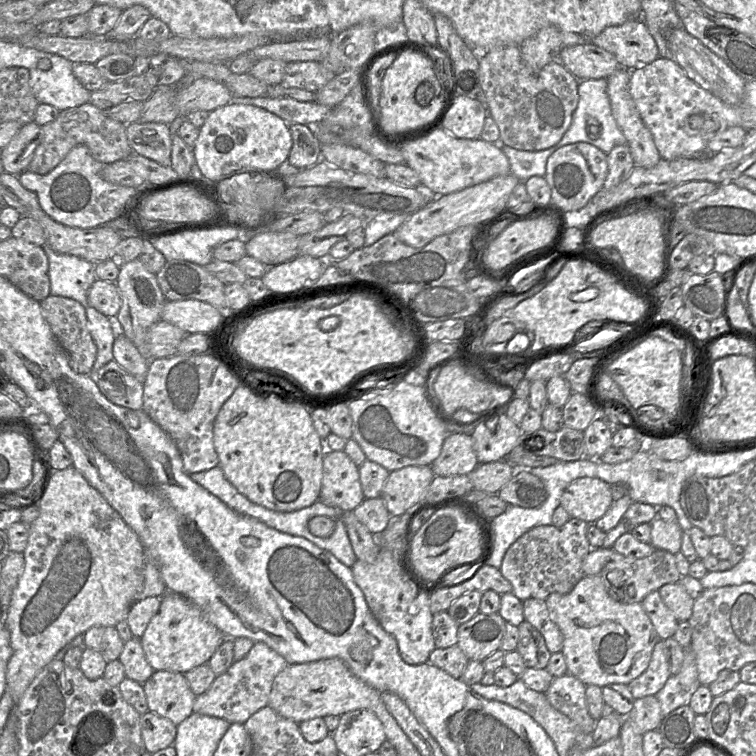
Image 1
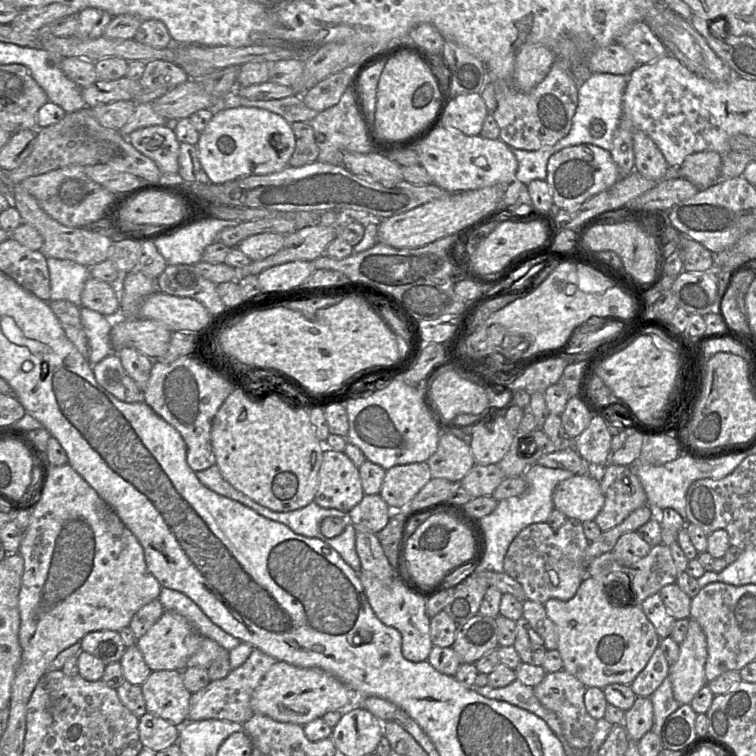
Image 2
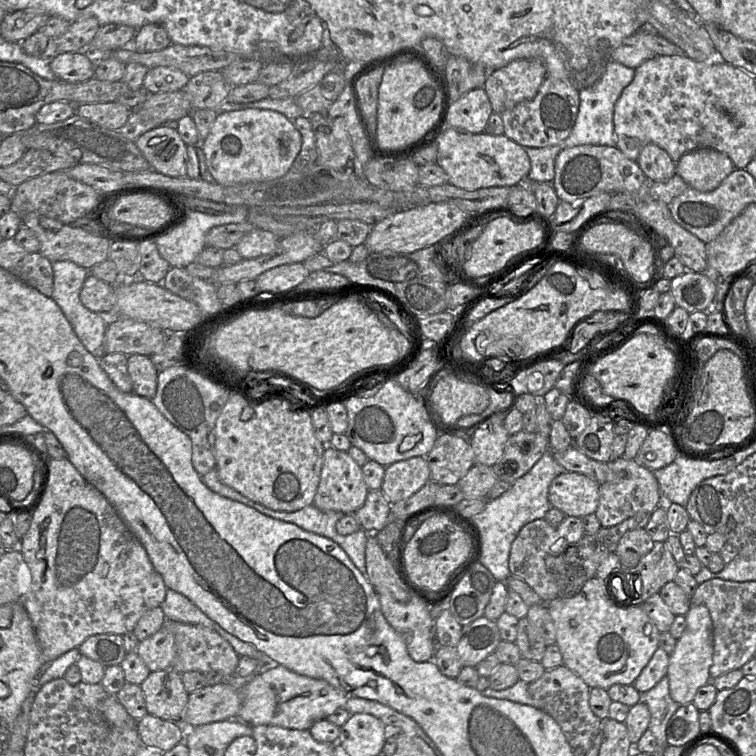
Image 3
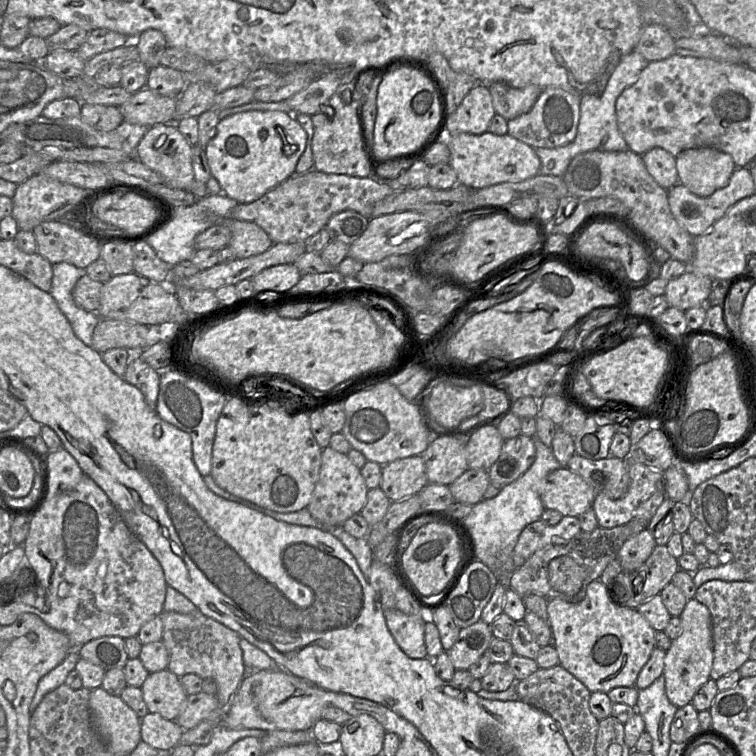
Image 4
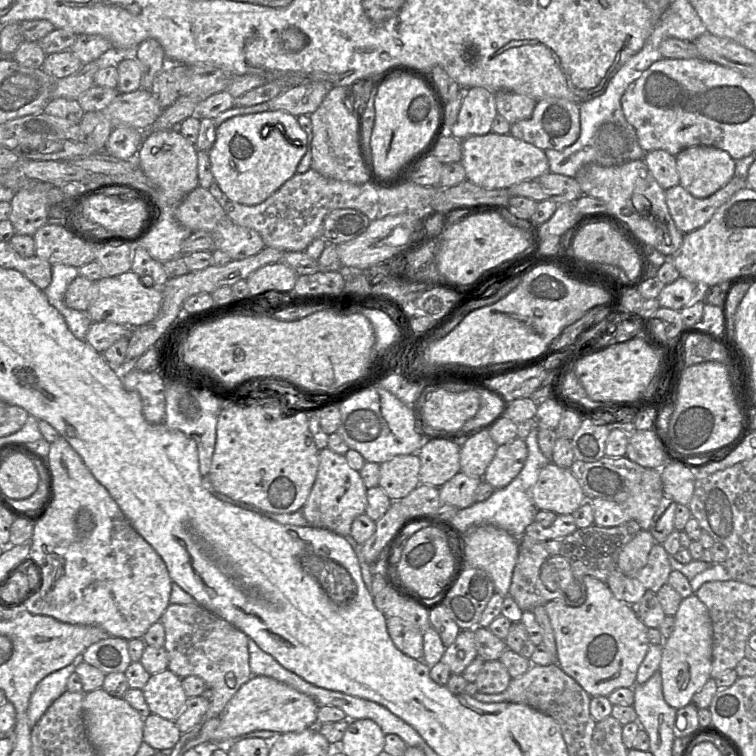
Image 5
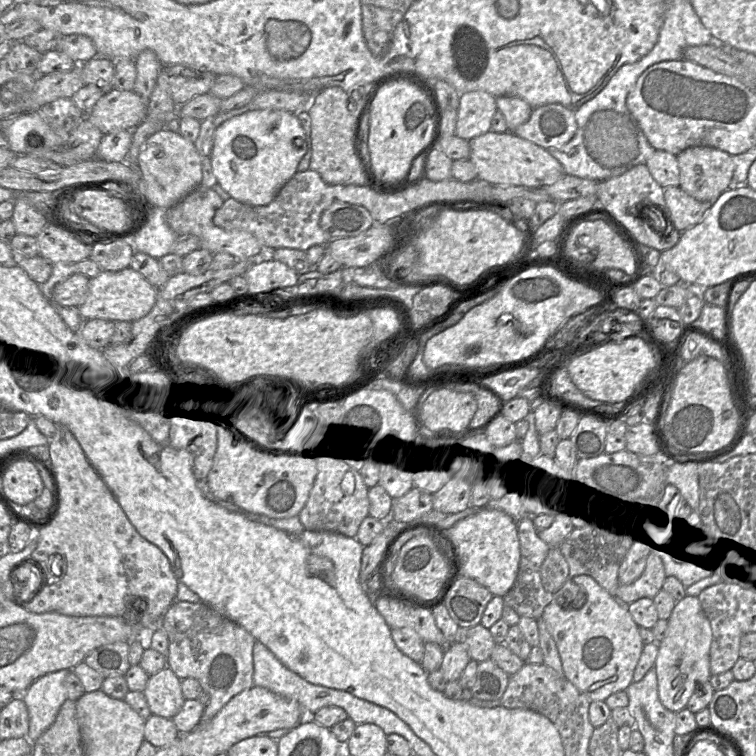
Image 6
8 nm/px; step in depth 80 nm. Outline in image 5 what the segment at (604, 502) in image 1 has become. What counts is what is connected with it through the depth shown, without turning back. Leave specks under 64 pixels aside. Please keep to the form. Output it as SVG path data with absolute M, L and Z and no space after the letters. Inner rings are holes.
M553 462L541 470L532 489L532 498L538 510L552 511L557 515L572 514L587 500L570 469Z

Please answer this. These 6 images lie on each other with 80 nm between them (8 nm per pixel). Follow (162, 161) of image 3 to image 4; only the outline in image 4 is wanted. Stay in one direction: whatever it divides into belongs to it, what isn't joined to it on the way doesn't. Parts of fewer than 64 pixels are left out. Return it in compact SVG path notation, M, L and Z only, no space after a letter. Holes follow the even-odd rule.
M172 123L149 127L136 147L134 156L149 169L161 175L166 185L174 189L186 189L195 180L192 166L192 145Z

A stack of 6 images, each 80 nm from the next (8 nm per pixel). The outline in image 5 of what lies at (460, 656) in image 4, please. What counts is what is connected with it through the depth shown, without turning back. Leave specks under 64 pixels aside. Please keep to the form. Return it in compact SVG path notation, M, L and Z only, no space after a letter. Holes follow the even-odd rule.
M463 629L454 642L446 647L440 661L448 665L452 674L461 674L476 657L477 649L474 630Z

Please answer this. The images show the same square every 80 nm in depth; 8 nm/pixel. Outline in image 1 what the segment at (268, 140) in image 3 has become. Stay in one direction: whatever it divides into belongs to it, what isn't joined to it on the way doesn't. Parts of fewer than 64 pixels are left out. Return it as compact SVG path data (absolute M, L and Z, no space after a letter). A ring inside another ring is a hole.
M227 104L209 113L193 148L195 161L205 180L219 183L226 176L232 176L248 170L275 173L284 163L288 163L288 155L292 147L289 125L275 114L244 104Z

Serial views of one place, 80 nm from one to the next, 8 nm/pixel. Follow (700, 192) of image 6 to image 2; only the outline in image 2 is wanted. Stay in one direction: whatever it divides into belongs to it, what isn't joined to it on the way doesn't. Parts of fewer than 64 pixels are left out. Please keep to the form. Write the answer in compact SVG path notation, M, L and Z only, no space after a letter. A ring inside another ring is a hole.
M716 151L693 153L680 165L680 175L699 190L707 189L719 182L722 154Z

